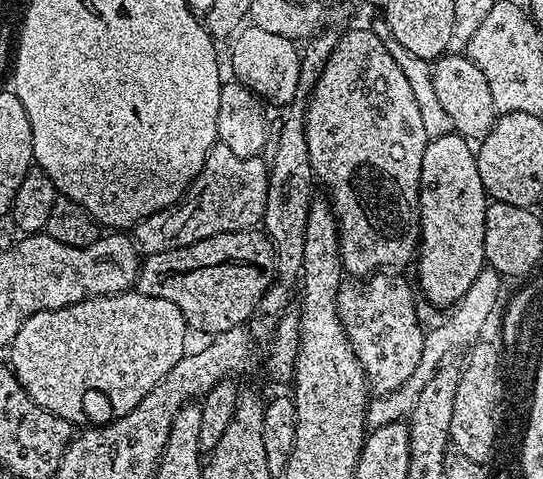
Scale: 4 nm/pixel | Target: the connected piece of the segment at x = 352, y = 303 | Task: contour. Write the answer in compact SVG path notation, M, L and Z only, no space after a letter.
M378 272L366 280L355 280L342 283L337 291L337 311L348 340L352 345L366 377L369 379L370 389L379 396L384 396L399 388L418 368L422 360L423 344L425 343L426 329L422 328L419 312L413 294L414 287L395 272Z

